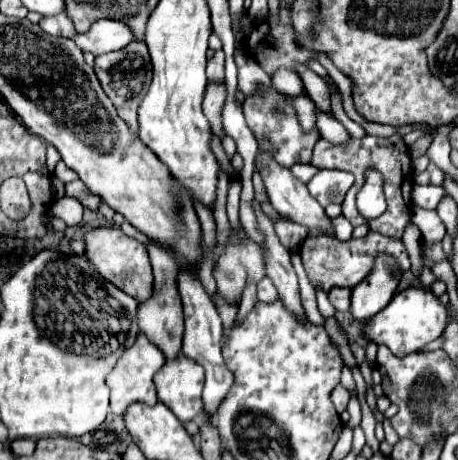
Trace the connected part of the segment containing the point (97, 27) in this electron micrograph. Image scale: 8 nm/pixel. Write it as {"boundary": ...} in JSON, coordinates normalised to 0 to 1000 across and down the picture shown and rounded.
{"boundary":[[[212,41],[212,46],[194,59],[194,67],[186,67],[186,72],[177,72],[177,76],[164,80],[164,93],[168,93],[168,102],[181,107],[181,111],[199,111],[203,120],[225,120],[225,115],[238,115],[238,111],[260,111],[260,107],[269,107],[269,102],[282,98],[290,85],[295,85],[295,76],[290,76],[290,67],[286,67],[282,59],[273,59],[273,50],[260,50],[260,46],[251,46],[251,41]]]}

